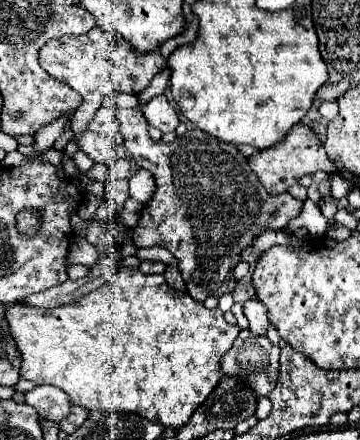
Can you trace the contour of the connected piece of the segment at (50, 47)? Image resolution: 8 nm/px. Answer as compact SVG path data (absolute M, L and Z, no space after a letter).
M93 27L89 33L79 37L59 37L55 41L49 41L39 51L39 65L57 81L67 83L77 93L81 93L83 103L75 111L71 119L71 129L75 133L82 133L87 129L89 121L95 117L97 109L103 105L103 101L111 93L141 93L149 87L151 79L161 73L161 69L167 65L167 59L155 49L153 53L133 53L133 45L125 41L119 33L103 31L99 27Z

